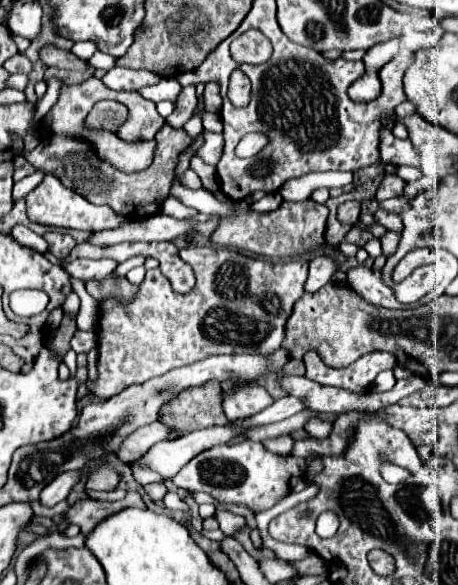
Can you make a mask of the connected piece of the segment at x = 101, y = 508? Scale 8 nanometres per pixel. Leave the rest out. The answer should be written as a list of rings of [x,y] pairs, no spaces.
[[[129,492],[123,500],[117,500],[117,502],[103,502],[93,498],[77,500],[73,506],[69,506],[69,510],[65,512],[65,518],[69,524],[77,524],[81,528],[81,534],[87,536],[87,532],[95,528],[95,522],[105,520],[105,516],[111,516],[111,512],[119,512],[127,506],[145,508],[141,496],[137,492]]]

